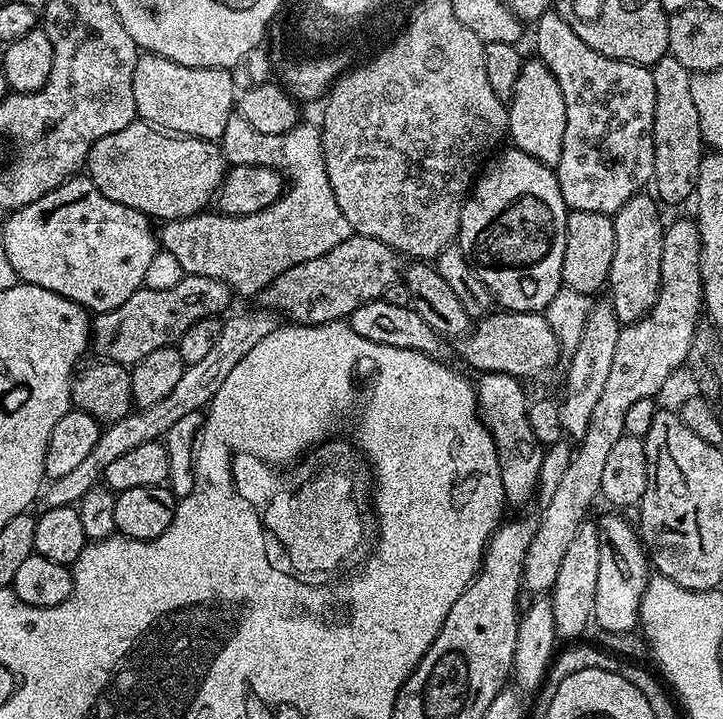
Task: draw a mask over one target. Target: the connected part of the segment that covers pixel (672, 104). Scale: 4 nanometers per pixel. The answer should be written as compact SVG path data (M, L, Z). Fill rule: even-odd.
M671 54L651 65L650 71L654 78L654 170L651 183L656 184L655 195L665 205L680 204L687 196L689 199L695 193L700 163L706 155L706 145L698 122L698 109L690 94L693 73Z

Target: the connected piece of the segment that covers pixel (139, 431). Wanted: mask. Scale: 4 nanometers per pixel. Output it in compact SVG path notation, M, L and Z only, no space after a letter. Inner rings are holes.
M255 310L256 312L240 312L237 316L229 315L223 321L224 329L218 334L218 342L207 352L202 362L194 362L187 365L174 385L174 390L162 402L156 402L154 406L133 410L120 420L113 420L101 431L94 450L90 450L89 456L78 466L78 470L70 470L70 474L62 474L62 478L48 480L42 492L42 504L44 508L70 508L79 505L80 500L89 489L101 483L106 466L114 462L121 454L134 450L134 446L142 446L142 442L160 440L167 436L170 426L179 422L186 414L194 414L207 409L208 403L218 394L218 386L226 382L226 374L266 338L266 334L274 334L282 326L282 317L279 312L271 310Z

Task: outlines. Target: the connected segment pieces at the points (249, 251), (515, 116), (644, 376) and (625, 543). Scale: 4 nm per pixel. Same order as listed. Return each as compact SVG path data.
M238 114L226 122L226 130L218 141L229 165L270 166L286 177L287 187L266 210L249 216L231 218L192 218L186 226L164 226L159 229L158 240L176 259L181 273L189 276L218 278L226 282L233 293L255 297L278 274L318 258L338 242L346 242L354 234L350 222L338 210L334 190L330 190L330 178L326 178L326 162L322 150L322 138L315 123L297 123L296 127L281 136L262 134Z
M538 58L525 59L518 74L518 82L514 82L512 98L507 101L506 107L506 136L511 147L530 154L530 158L538 158L538 162L556 165L562 158L562 137L566 134L566 102L562 102L562 90L554 74L550 74L550 70Z
M695 219L676 220L664 230L662 274L654 306L642 319L621 327L610 375L590 413L586 434L575 445L570 466L566 466L566 474L562 474L554 494L547 497L544 517L536 524L536 533L530 542L530 550L526 550L524 563L523 587L527 591L529 588L536 592L532 594L544 594L554 586L558 578L558 566L562 566L566 549L581 522L589 519L588 511L600 496L602 470L606 467L610 450L614 442L626 434L626 410L630 410L630 402L638 402L638 398L659 397L660 387L671 378L672 372L681 371L685 367L690 340L702 322L703 308L700 231Z
M604 516L598 520L600 557L598 558L598 590L595 623L606 632L631 632L640 618L642 594L650 579L650 562L640 543L635 527L620 516Z

